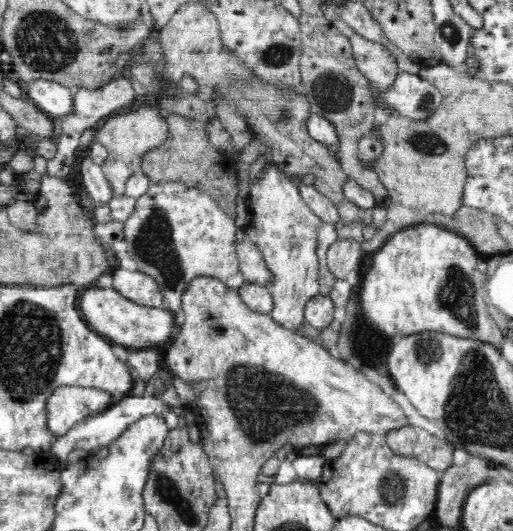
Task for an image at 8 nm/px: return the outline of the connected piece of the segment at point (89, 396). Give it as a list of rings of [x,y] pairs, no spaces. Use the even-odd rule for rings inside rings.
[[[57,386],[46,400],[46,419],[52,436],[64,436],[84,418],[105,411],[115,403],[107,392],[81,386]]]

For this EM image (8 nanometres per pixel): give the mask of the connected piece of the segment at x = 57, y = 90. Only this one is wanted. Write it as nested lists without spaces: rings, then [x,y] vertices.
[[[36,80],[30,84],[24,82],[20,85],[26,98],[32,98],[33,104],[45,114],[60,118],[73,111],[71,89],[58,82]]]

